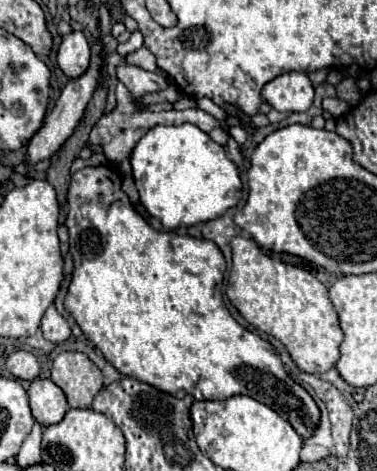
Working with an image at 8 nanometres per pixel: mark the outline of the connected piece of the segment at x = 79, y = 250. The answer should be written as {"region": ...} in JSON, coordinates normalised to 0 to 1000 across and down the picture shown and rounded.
{"region":[[[284,350],[204,363],[188,376],[178,427],[183,452],[172,478],[183,482],[183,524],[199,571],[172,652],[199,673],[225,715],[257,732],[316,792],[401,813],[464,843],[512,839],[517,847],[592,851],[618,839],[660,839],[761,890],[804,932],[830,928],[851,890],[830,843],[756,792],[729,737],[639,694],[597,652],[597,546],[565,512],[411,490],[326,410],[316,367]]]}

